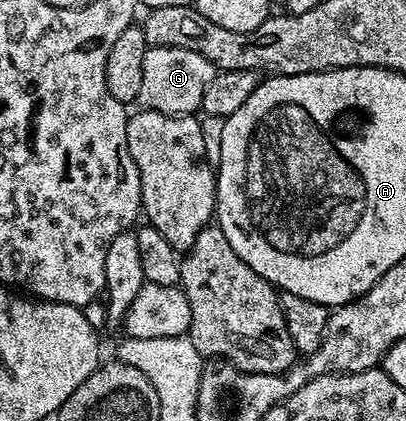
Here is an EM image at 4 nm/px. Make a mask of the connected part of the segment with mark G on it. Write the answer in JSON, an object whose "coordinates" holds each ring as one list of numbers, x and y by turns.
{"coordinates":[[149,46,144,55,144,76,137,104,169,117,194,115,202,108,204,91,215,75,214,64,196,51,184,47]]}

